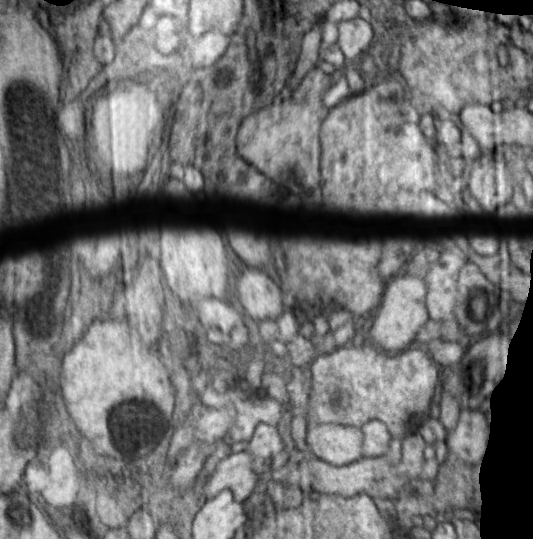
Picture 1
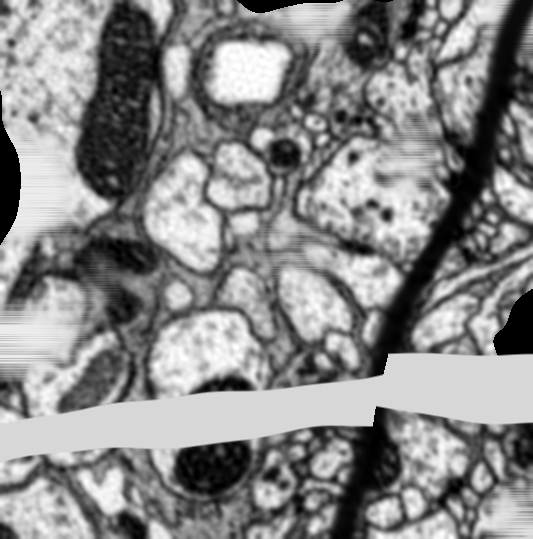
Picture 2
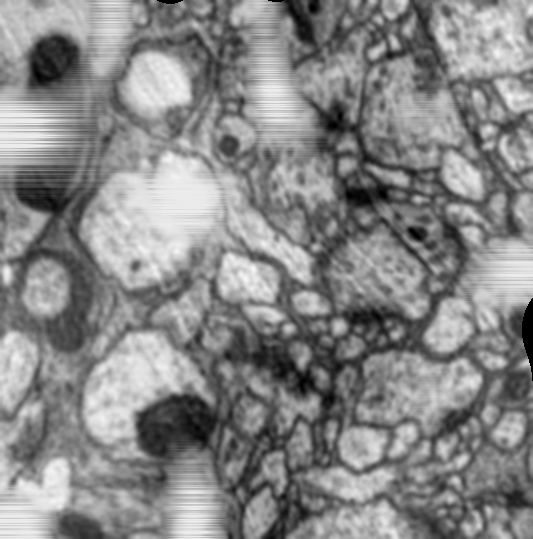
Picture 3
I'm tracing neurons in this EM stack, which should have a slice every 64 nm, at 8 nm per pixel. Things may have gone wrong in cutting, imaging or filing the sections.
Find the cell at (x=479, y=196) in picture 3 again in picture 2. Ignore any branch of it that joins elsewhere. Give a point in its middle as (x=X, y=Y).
(x=524, y=206)

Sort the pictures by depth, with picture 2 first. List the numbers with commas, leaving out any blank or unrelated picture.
2, 1, 3

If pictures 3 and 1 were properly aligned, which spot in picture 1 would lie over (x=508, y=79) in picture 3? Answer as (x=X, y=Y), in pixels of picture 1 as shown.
(x=479, y=110)

